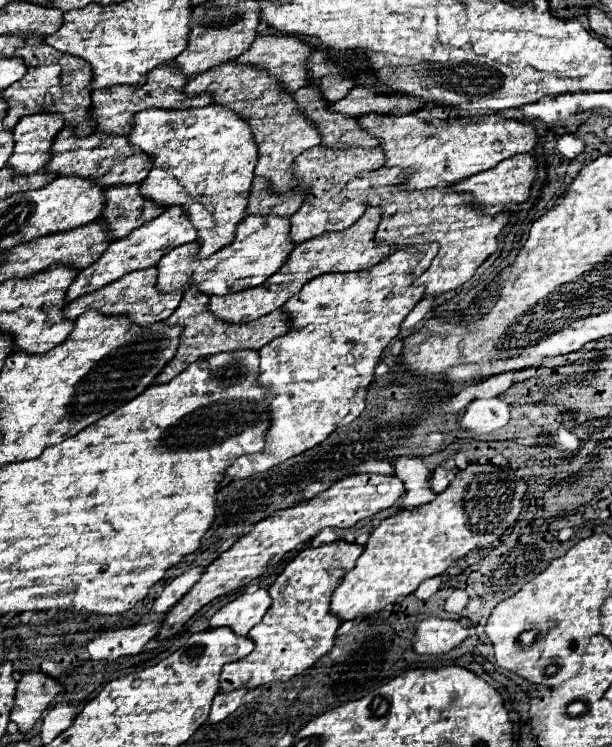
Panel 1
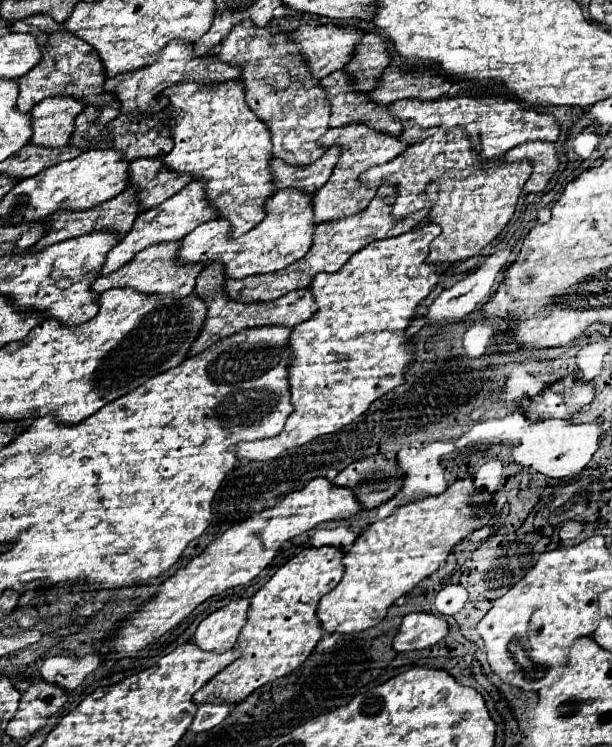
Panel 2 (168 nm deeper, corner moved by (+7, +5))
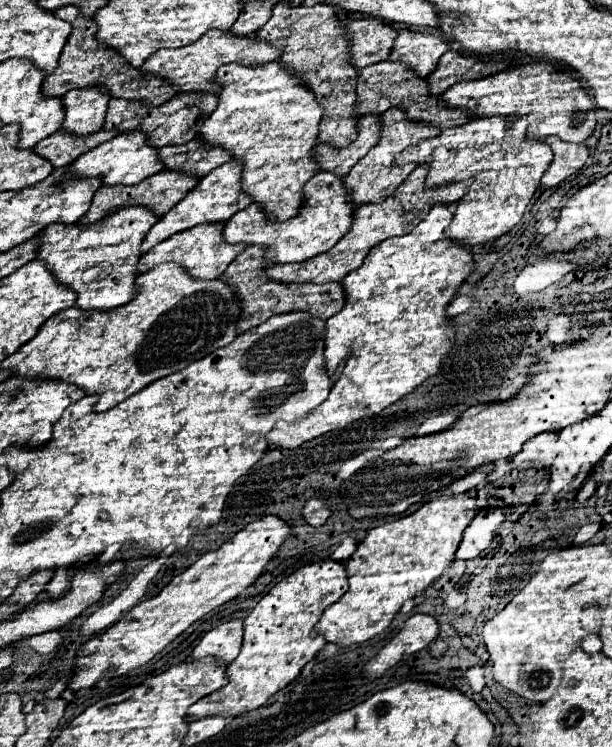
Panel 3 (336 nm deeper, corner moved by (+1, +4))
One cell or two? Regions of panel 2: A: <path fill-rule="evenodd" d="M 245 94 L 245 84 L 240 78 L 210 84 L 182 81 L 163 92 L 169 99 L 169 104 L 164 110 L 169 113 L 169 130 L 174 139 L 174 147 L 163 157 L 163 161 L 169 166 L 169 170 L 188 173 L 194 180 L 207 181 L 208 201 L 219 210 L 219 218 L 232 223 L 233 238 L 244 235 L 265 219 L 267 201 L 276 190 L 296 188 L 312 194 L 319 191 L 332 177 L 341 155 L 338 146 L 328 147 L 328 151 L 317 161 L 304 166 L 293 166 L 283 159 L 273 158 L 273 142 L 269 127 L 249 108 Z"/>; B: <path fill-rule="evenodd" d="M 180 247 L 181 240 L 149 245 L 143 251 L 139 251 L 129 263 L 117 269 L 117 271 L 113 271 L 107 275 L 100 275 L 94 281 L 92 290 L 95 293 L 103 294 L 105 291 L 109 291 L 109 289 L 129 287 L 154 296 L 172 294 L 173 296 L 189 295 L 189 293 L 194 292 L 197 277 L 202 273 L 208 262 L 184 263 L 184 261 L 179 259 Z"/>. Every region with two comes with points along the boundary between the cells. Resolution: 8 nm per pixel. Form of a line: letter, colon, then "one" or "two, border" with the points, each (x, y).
A: two, border (274, 158), (269, 165), (271, 178), (276, 189)
B: one

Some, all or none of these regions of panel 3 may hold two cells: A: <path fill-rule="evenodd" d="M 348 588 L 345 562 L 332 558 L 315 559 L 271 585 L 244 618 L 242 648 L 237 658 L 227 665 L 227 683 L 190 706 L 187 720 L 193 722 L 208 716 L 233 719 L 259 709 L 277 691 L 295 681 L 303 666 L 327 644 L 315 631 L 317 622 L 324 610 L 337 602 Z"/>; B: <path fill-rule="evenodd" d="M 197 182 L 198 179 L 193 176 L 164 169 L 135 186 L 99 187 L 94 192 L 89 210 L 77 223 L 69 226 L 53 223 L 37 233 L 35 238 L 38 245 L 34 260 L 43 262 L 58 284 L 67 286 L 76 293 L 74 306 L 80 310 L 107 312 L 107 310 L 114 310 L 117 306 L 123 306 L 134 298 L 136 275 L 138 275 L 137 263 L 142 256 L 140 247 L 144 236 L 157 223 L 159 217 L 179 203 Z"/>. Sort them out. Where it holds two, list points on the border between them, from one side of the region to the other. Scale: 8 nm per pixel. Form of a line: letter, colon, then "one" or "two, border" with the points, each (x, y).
A: one
B: two, border (158, 217), (143, 205), (131, 205), (112, 211), (94, 223), (87, 225), (75, 223)

